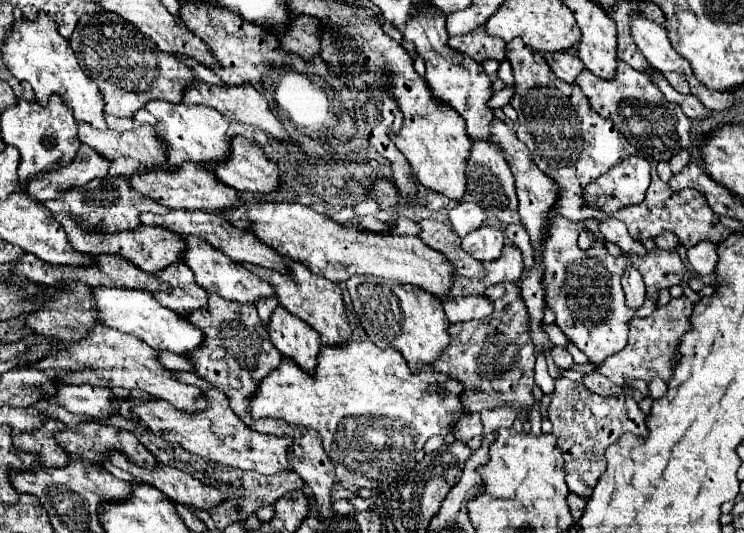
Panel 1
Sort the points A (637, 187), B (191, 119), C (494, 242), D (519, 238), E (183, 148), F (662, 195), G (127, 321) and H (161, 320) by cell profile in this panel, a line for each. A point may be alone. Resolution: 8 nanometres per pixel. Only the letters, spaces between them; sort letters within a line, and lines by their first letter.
A
B E
C
D
F
G H

